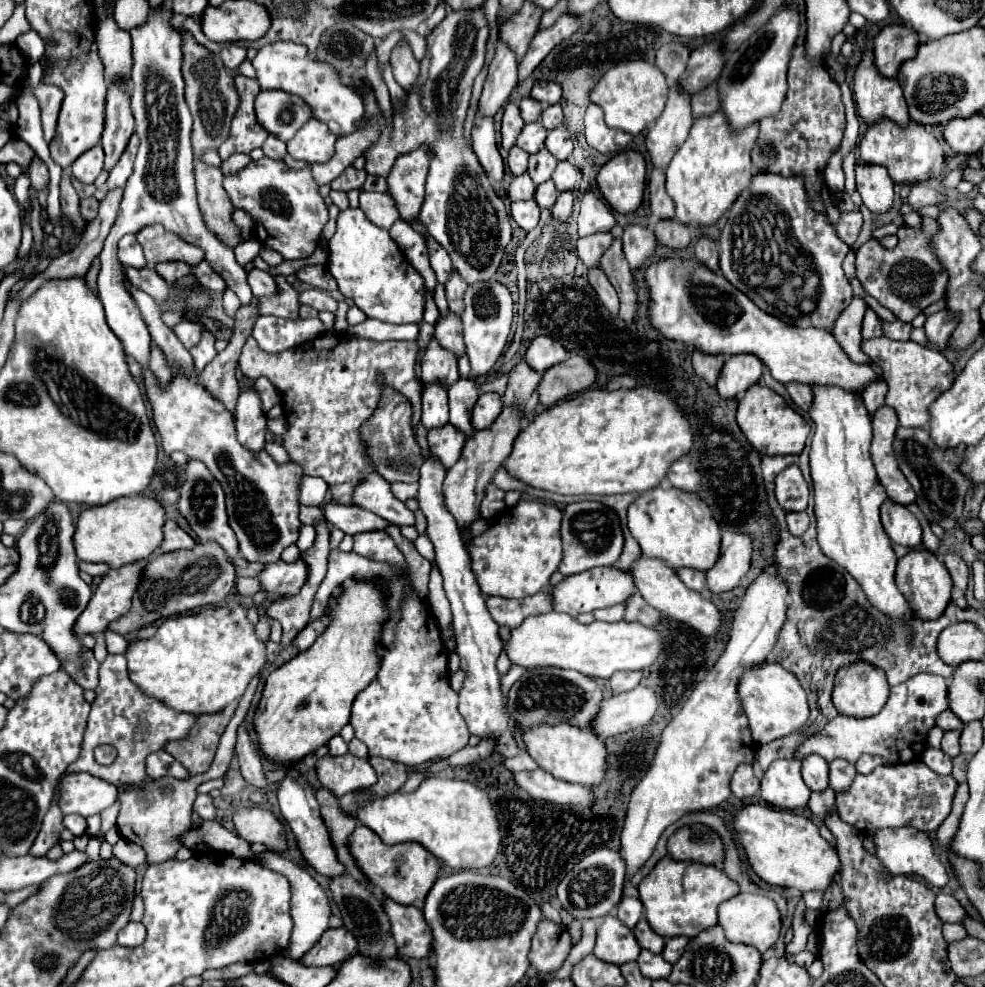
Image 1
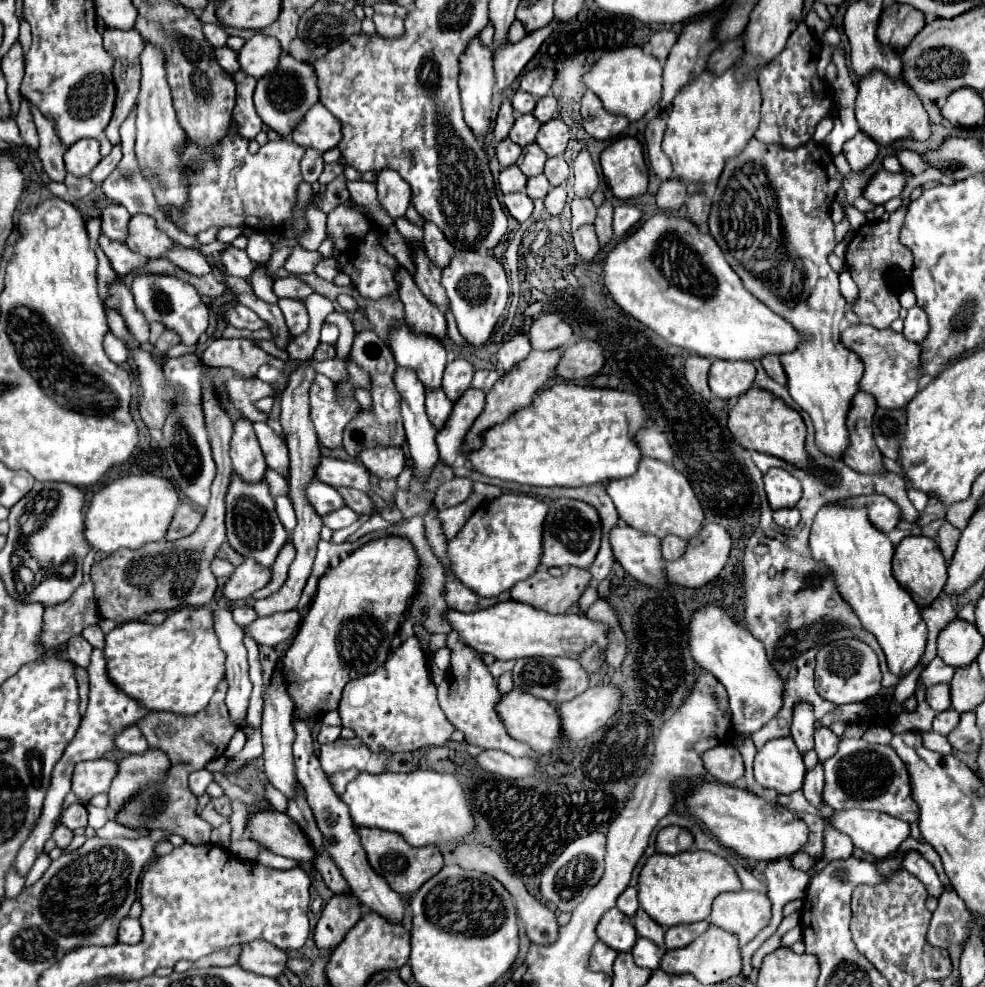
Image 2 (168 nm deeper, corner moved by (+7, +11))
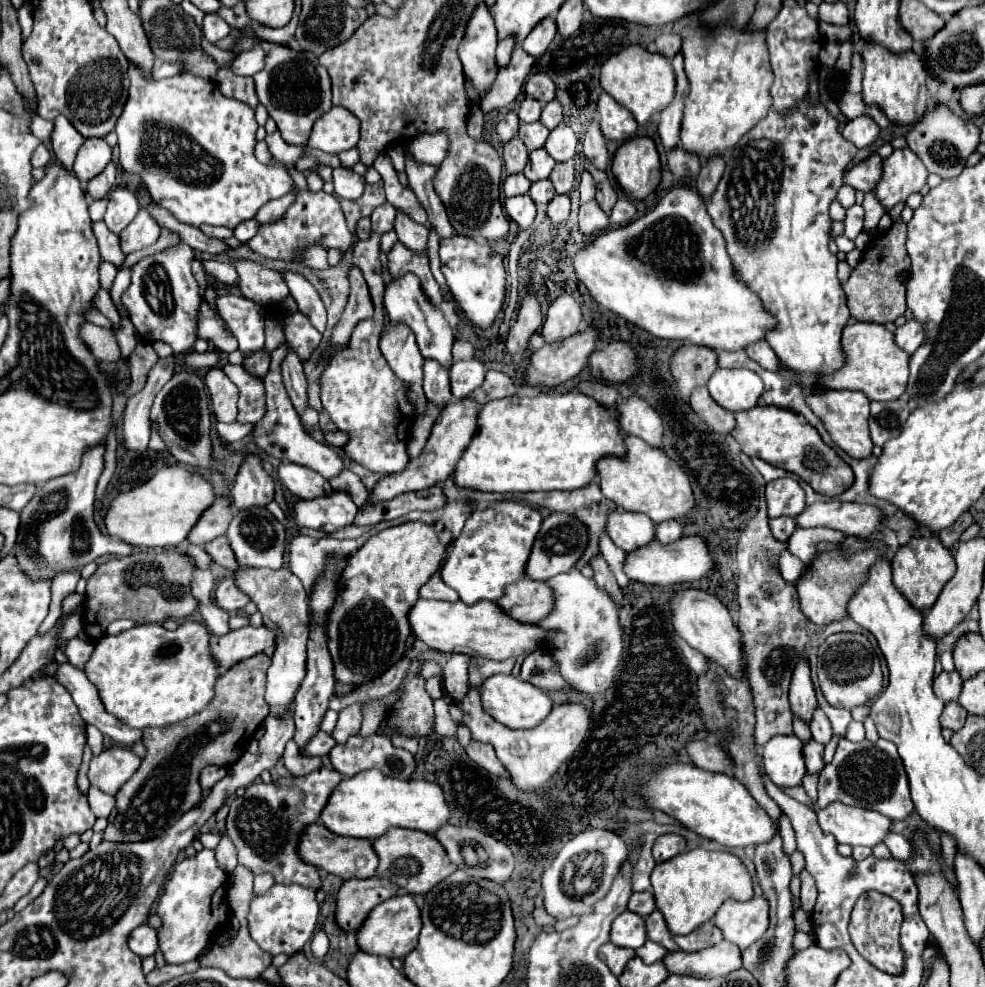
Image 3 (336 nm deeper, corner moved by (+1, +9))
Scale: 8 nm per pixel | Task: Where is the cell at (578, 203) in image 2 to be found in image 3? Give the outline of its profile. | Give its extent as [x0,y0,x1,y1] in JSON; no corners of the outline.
[579,172,595,204]

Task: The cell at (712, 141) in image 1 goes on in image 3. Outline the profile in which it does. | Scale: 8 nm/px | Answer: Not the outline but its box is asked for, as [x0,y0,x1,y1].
[681,24,773,162]

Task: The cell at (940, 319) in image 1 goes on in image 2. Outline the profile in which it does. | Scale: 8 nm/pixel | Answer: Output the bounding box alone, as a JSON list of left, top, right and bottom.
[903,306,929,344]

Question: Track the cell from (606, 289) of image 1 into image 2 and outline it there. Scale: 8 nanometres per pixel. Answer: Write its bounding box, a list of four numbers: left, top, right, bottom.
[573,226,599,260]

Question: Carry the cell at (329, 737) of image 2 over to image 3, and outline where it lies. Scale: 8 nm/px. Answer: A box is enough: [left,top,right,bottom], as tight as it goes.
[305,732,335,756]

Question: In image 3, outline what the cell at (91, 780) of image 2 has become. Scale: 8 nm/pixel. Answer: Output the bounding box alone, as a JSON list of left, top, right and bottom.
[89,748,141,794]

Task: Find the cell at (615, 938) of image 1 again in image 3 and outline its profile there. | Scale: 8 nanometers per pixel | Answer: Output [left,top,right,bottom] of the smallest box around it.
[611,910,647,950]

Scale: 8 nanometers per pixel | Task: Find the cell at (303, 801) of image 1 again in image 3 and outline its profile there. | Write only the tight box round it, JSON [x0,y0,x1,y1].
[235,568,309,718]

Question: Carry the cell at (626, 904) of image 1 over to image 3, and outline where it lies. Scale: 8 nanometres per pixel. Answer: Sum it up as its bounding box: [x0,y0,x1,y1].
[629,892,655,916]

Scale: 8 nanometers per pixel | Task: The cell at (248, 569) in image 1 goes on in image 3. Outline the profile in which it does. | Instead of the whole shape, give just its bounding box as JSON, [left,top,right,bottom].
[205,536,239,572]

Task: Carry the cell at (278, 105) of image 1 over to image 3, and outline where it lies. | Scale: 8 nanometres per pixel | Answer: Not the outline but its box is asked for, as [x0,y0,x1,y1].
[255,46,333,144]

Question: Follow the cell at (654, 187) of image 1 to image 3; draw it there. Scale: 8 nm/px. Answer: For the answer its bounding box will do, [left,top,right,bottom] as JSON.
[659,54,689,150]

